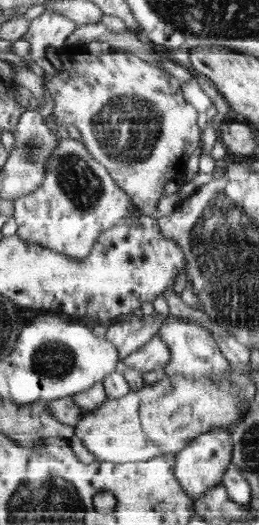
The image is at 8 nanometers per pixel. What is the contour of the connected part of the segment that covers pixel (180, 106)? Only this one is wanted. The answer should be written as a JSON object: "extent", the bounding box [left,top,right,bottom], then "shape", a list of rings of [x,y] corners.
{"extent":[44,48,201,220],"shape":[[[111,48],[108,49],[107,53],[99,56],[92,55],[87,51],[81,51],[79,49],[67,50],[67,61],[69,62],[69,69],[63,69],[62,67],[55,73],[44,72],[47,90],[55,101],[55,107],[53,109],[53,115],[56,117],[58,125],[69,126],[74,125],[78,128],[81,135],[81,141],[90,150],[92,155],[97,161],[102,162],[111,171],[112,178],[118,185],[130,196],[136,208],[141,211],[144,215],[158,220],[159,216],[159,203],[165,196],[165,187],[167,183],[171,181],[180,181],[184,178],[185,167],[187,167],[187,161],[191,159],[191,155],[199,149],[201,145],[201,127],[197,125],[197,117],[199,117],[199,110],[191,105],[184,96],[182,87],[182,81],[176,78],[173,74],[160,68],[155,63],[149,63],[145,59],[141,59],[138,53],[127,53],[122,52],[111,52]]]}

